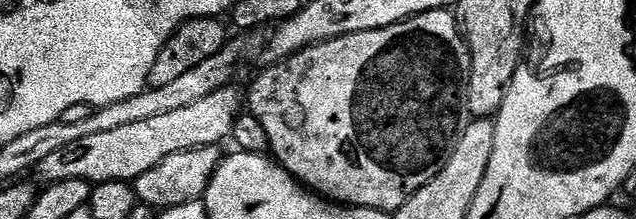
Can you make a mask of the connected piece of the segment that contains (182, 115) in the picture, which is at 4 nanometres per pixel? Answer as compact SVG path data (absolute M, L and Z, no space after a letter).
M235 85L224 86L218 92L210 92L210 96L202 96L202 100L194 104L186 104L186 108L177 108L174 112L165 112L150 120L126 124L126 128L82 136L82 140L74 140L74 144L66 144L66 148L58 148L58 152L46 156L46 160L39 164L38 174L48 184L62 180L82 180L93 184L135 183L142 172L150 172L150 168L154 168L154 164L162 164L166 156L174 156L199 146L220 146L223 138L231 139L236 118L242 112L242 94L236 89Z

